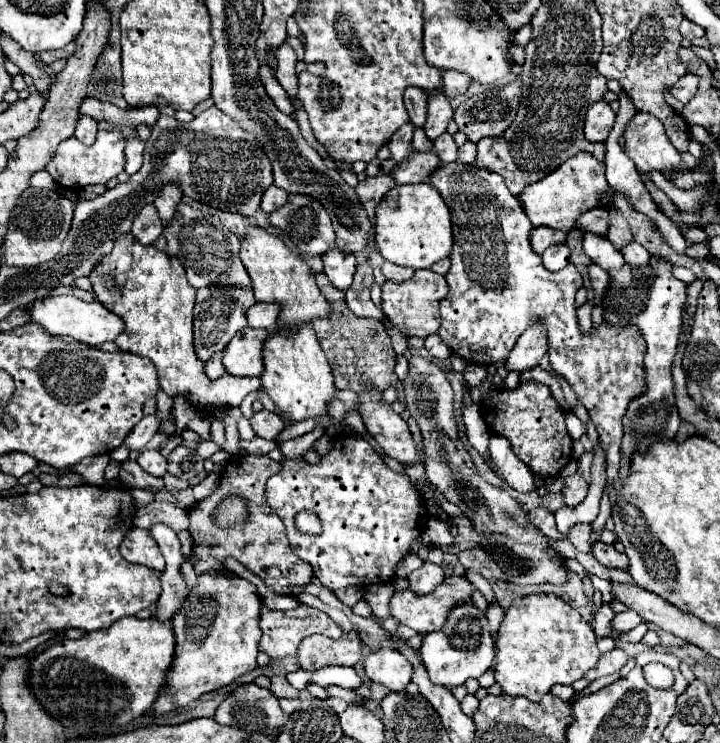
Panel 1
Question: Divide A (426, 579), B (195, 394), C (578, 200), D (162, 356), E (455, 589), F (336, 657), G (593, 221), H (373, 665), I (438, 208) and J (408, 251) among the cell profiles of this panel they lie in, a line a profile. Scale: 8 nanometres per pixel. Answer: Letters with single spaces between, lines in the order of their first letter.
A
B D
C
E
F
G
H
I J

